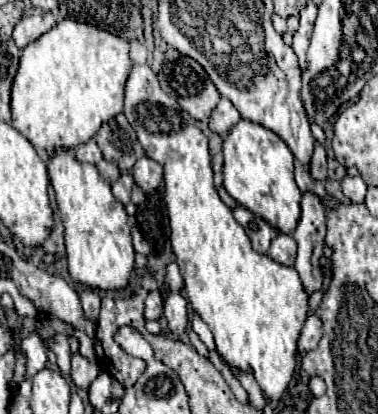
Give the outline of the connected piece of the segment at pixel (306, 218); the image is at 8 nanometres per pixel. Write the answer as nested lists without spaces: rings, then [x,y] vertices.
[[[304,194],[300,206],[302,214],[294,230],[294,240],[298,242],[298,258],[294,268],[306,292],[316,292],[322,288],[320,258],[324,250],[326,216],[316,194]]]

